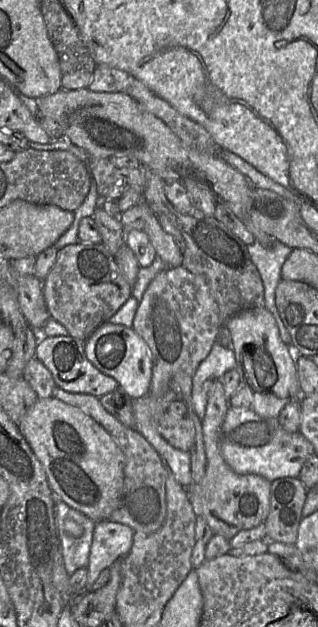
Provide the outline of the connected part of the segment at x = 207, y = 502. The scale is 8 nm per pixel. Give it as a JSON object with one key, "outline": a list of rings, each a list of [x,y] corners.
{"outline":[[[214,380],[202,419],[206,453],[205,475],[199,483],[192,483],[185,488],[195,514],[204,517],[214,534],[227,540],[231,540],[240,531],[250,530],[265,522],[270,508],[271,487],[271,482],[266,478],[256,474],[238,474],[225,462],[220,448],[220,434],[229,406],[222,381]]]}

